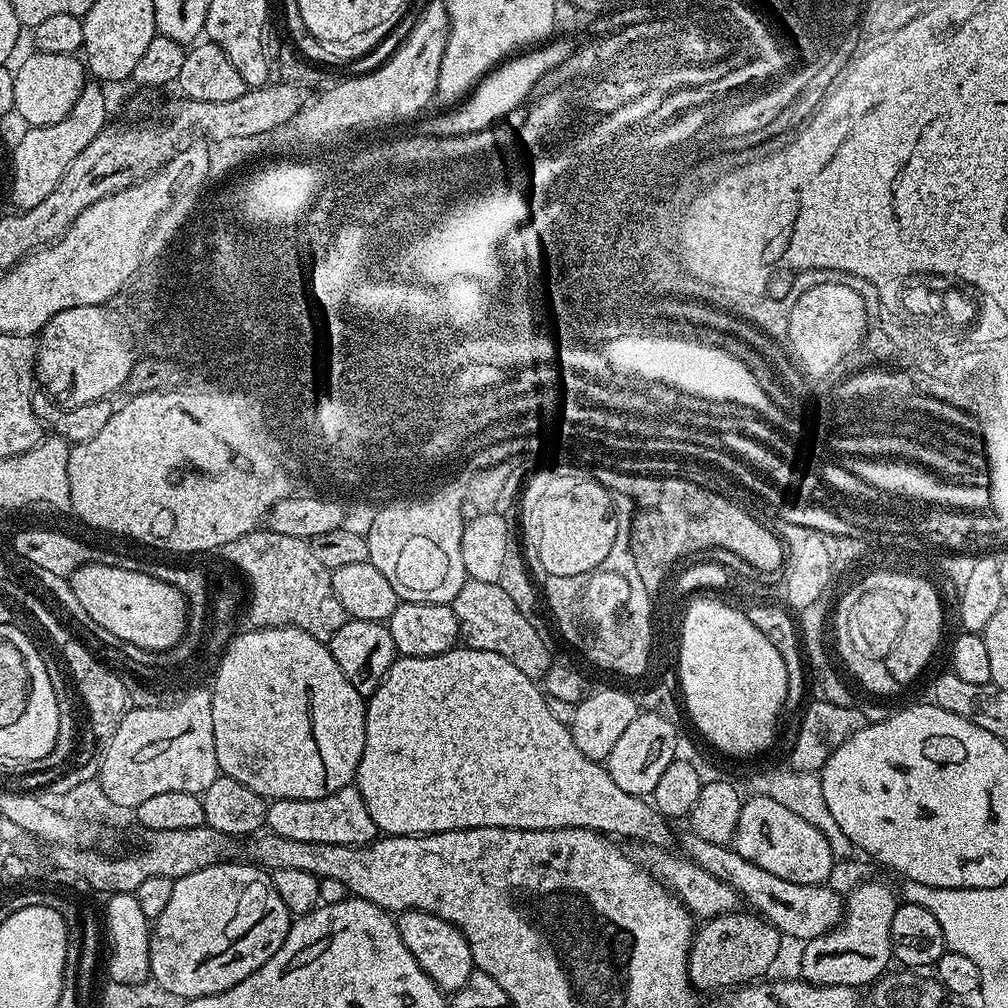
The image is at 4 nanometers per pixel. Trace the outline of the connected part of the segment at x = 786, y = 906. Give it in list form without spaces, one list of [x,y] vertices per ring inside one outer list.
[[[684,830],[681,836],[679,833],[678,844],[679,840],[679,851],[687,859],[702,866],[706,874],[714,874],[714,878],[726,882],[726,886],[730,886],[737,897],[744,896],[745,902],[749,904],[745,905],[759,913],[785,937],[793,936],[799,942],[807,942],[826,934],[844,919],[844,900],[841,893],[832,888],[819,884],[786,882],[786,878],[778,878],[770,874],[770,870],[762,870],[762,866],[754,866],[754,862],[742,858],[735,847],[705,842],[691,830]]]

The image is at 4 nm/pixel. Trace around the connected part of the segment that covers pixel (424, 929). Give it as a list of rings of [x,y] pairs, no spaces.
[[[408,910],[395,917],[398,934],[406,942],[406,950],[414,954],[414,962],[440,987],[445,994],[455,994],[468,985],[470,974],[474,970],[470,946],[464,935],[450,922],[438,918],[432,912]]]

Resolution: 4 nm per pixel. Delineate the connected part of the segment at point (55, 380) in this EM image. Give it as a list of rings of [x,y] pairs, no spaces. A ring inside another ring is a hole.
[[[102,304],[62,310],[38,333],[36,380],[45,384],[55,403],[66,408],[111,397],[111,392],[127,385],[135,364],[135,351],[120,336],[114,312]]]

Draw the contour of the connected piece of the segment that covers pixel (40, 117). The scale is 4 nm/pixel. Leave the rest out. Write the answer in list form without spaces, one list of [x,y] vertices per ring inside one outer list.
[[[33,51],[14,72],[14,112],[25,125],[53,124],[66,118],[86,83],[86,68],[79,55]]]

